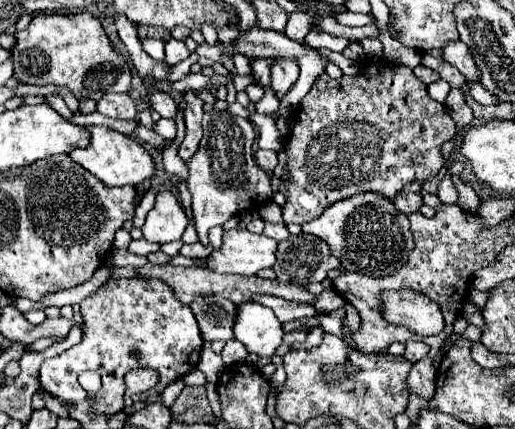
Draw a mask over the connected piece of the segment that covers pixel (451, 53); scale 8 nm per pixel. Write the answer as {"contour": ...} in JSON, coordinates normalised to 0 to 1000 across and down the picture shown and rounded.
{"contour":[[[880,96],[872,100],[864,114],[860,114],[860,138],[872,142],[876,152],[883,152],[907,193],[922,193],[930,189],[930,170],[926,170],[926,156],[922,156],[922,142],[911,124],[911,110],[895,96]]]}

